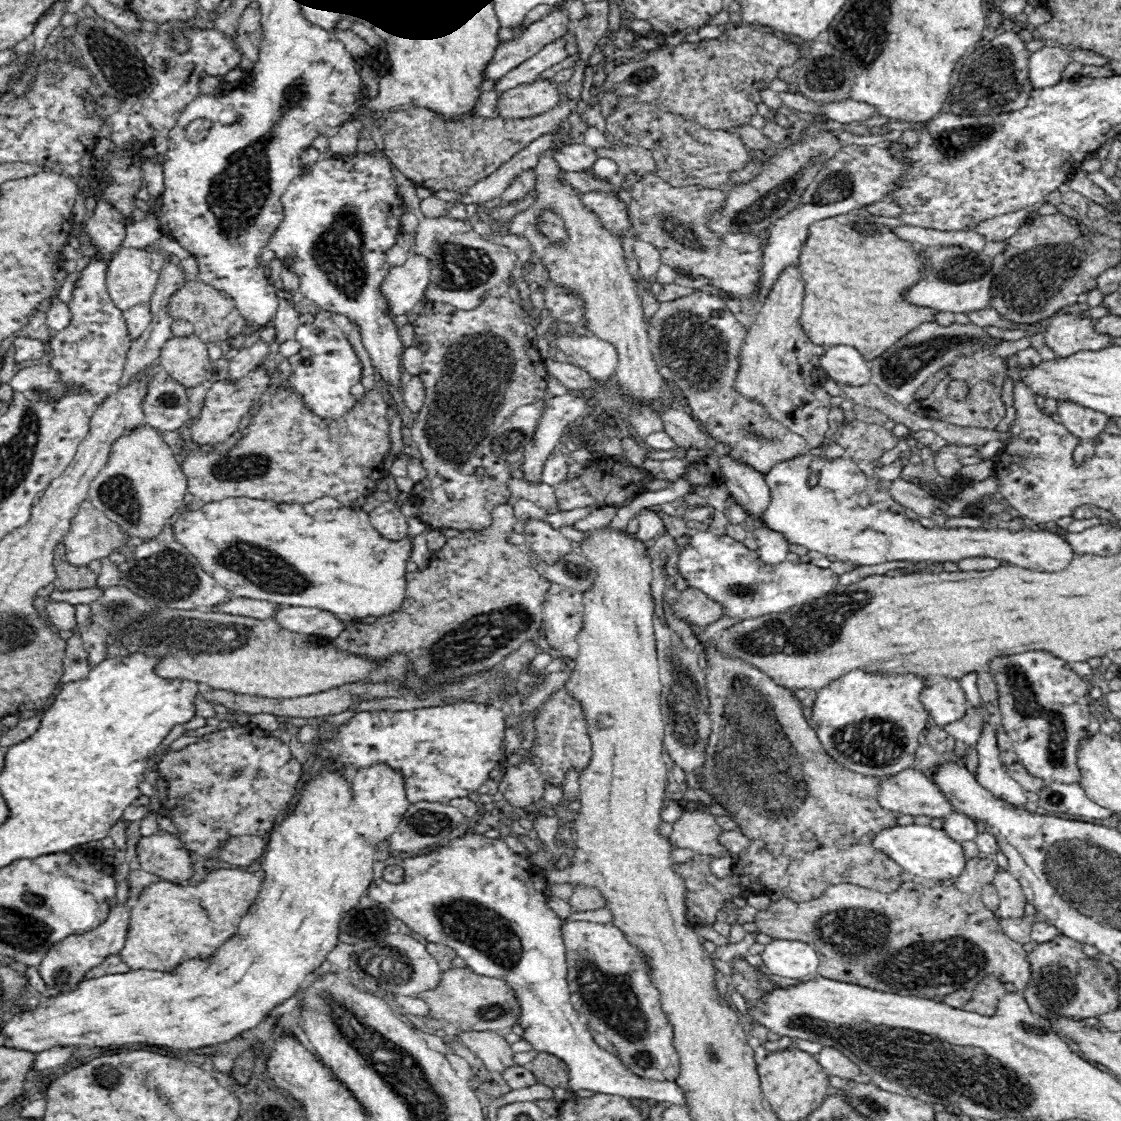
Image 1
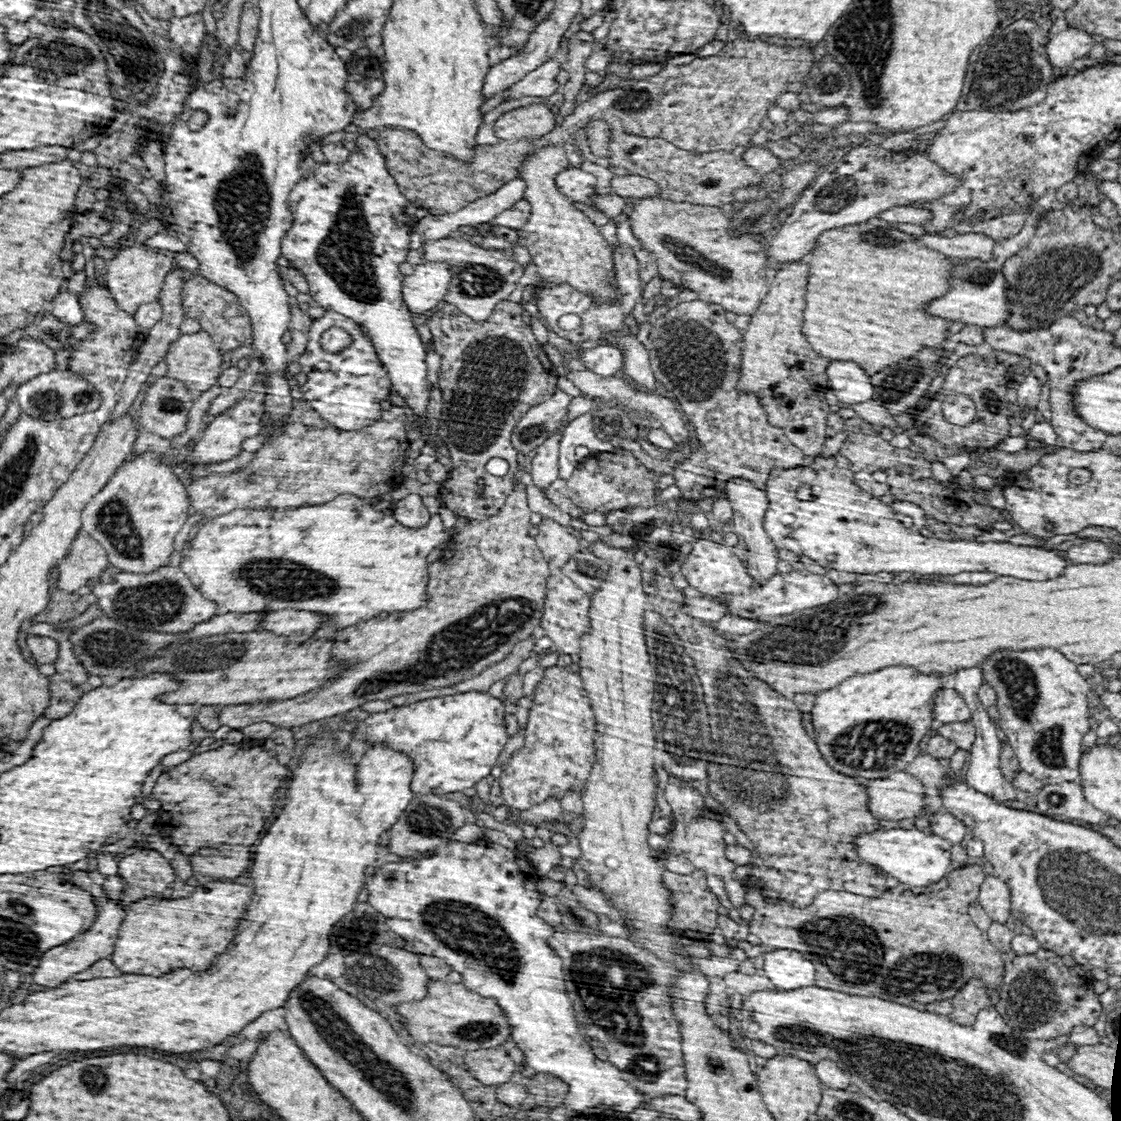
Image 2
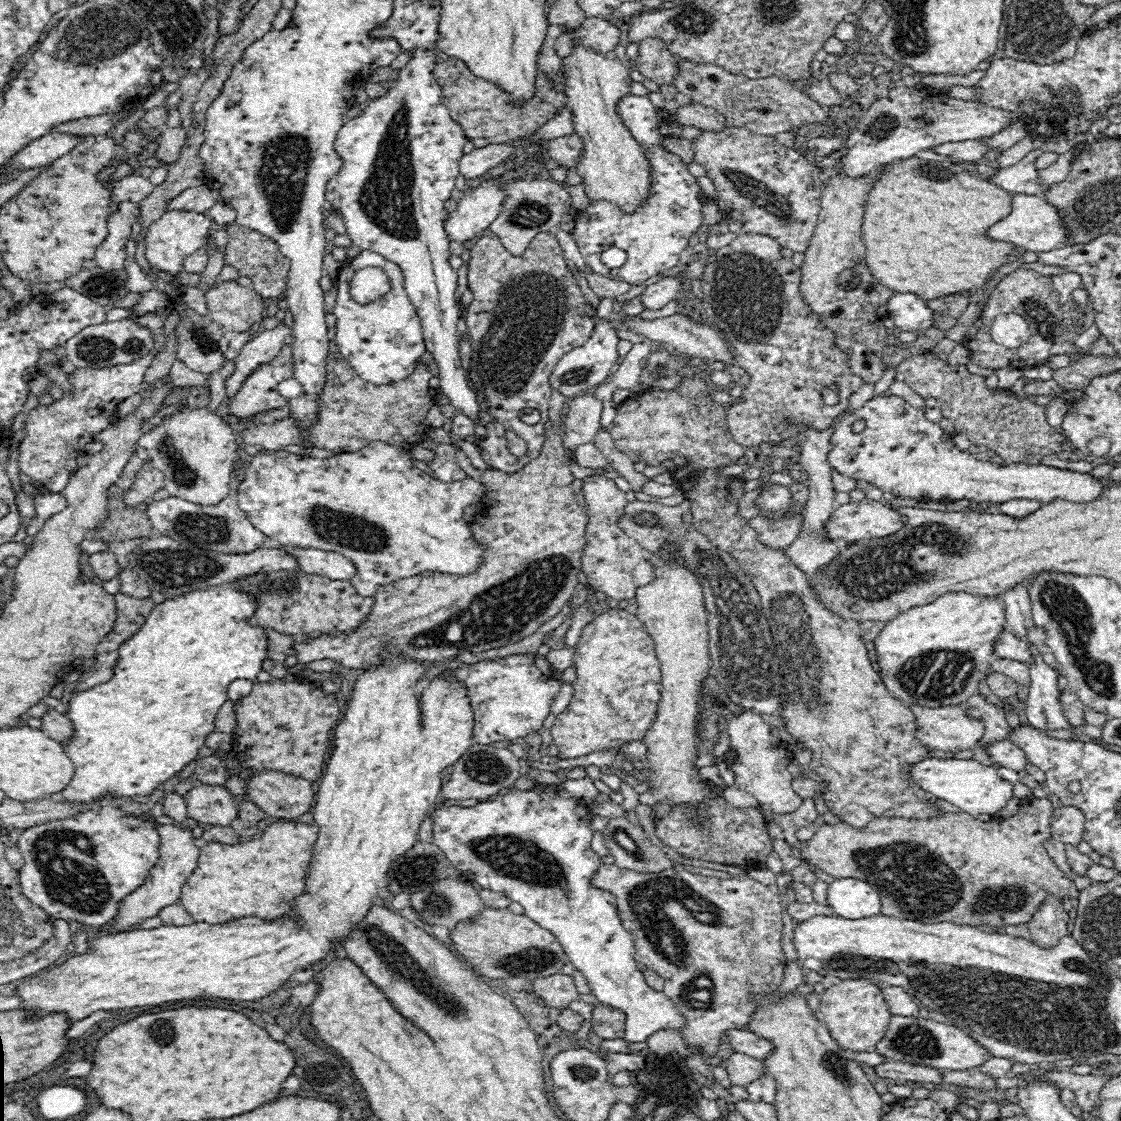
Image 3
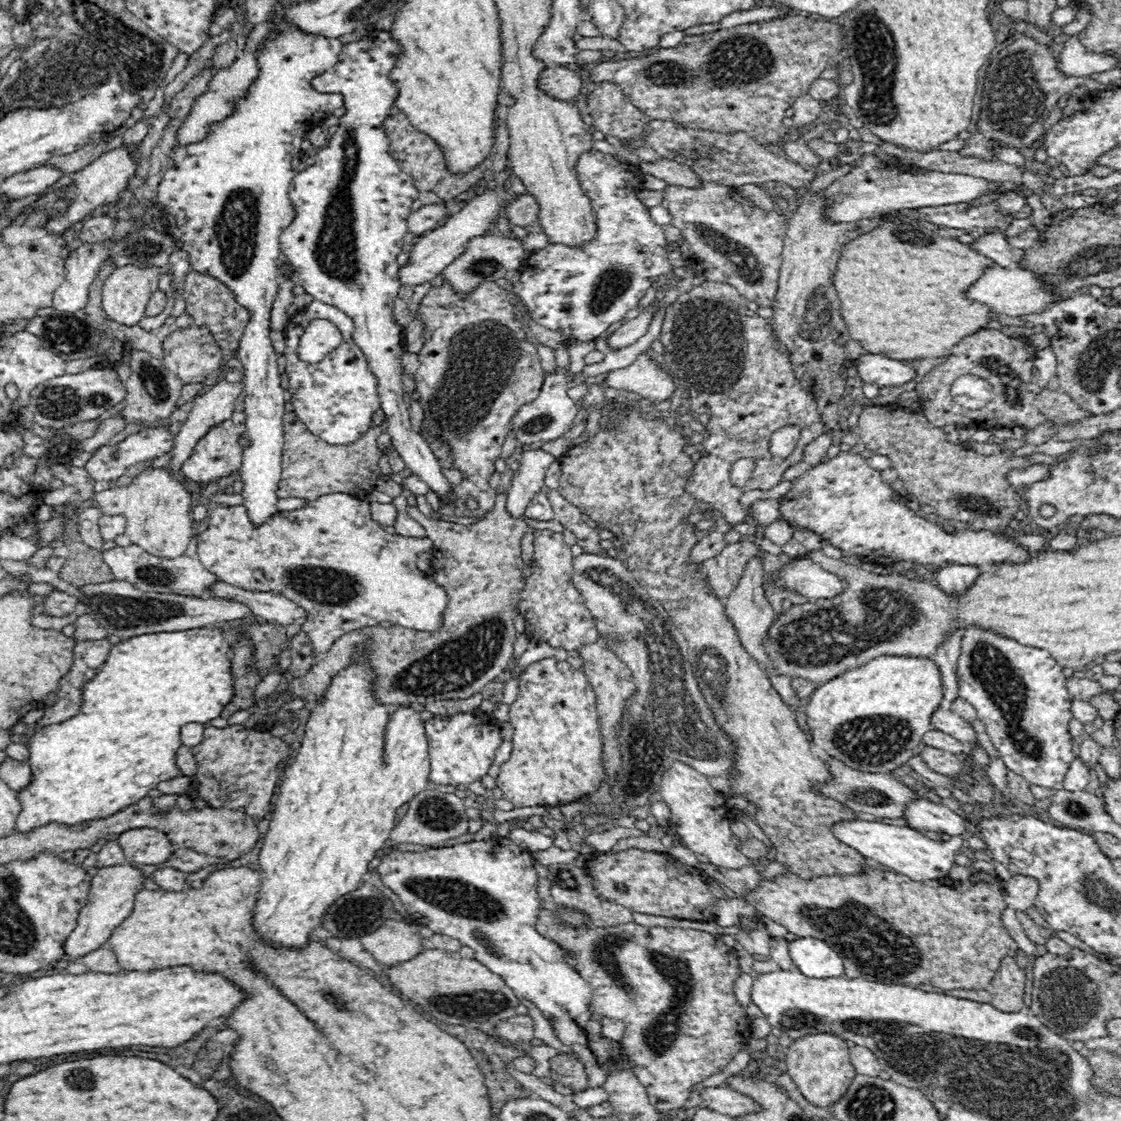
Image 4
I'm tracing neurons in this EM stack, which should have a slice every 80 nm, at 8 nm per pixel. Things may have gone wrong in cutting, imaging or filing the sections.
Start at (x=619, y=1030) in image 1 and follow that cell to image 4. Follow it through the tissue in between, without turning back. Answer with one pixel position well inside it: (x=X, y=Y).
(x=672, y=987)

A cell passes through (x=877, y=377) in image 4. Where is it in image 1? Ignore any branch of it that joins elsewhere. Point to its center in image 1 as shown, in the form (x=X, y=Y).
(x=844, y=364)

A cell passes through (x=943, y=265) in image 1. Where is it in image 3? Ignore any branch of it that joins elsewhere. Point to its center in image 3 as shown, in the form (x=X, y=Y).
(x=1034, y=225)

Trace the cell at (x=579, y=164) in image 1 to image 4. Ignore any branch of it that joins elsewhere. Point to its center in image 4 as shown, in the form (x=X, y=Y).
(x=604, y=280)

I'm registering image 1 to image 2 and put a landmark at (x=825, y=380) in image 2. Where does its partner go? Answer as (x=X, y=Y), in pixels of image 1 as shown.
(x=831, y=369)

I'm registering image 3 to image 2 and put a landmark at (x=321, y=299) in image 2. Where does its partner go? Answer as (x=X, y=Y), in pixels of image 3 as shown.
(x=356, y=242)

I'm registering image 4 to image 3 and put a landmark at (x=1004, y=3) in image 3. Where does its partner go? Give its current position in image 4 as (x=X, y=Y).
(x=973, y=75)

